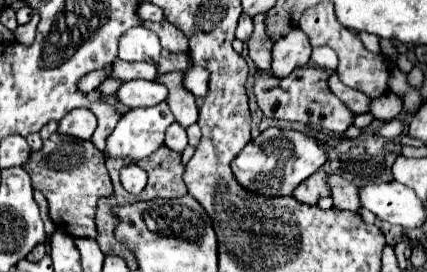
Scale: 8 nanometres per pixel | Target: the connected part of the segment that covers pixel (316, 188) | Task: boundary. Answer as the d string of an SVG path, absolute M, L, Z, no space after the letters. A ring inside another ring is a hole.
M320 169L320 171L316 171L312 177L304 179L304 181L296 187L294 197L296 197L296 201L300 201L300 203L316 205L318 199L320 199L322 195L328 197L328 193L330 193L330 187L328 187L328 175Z

